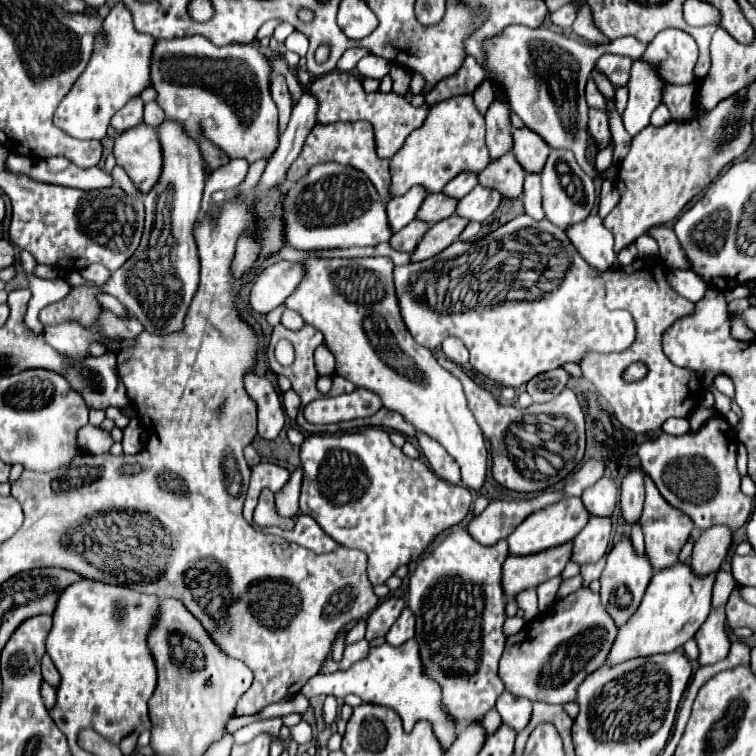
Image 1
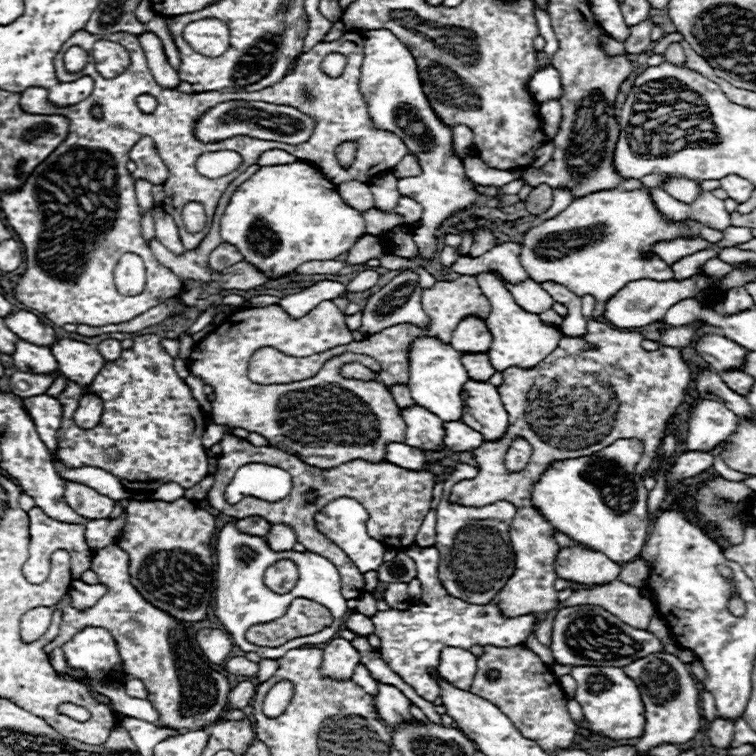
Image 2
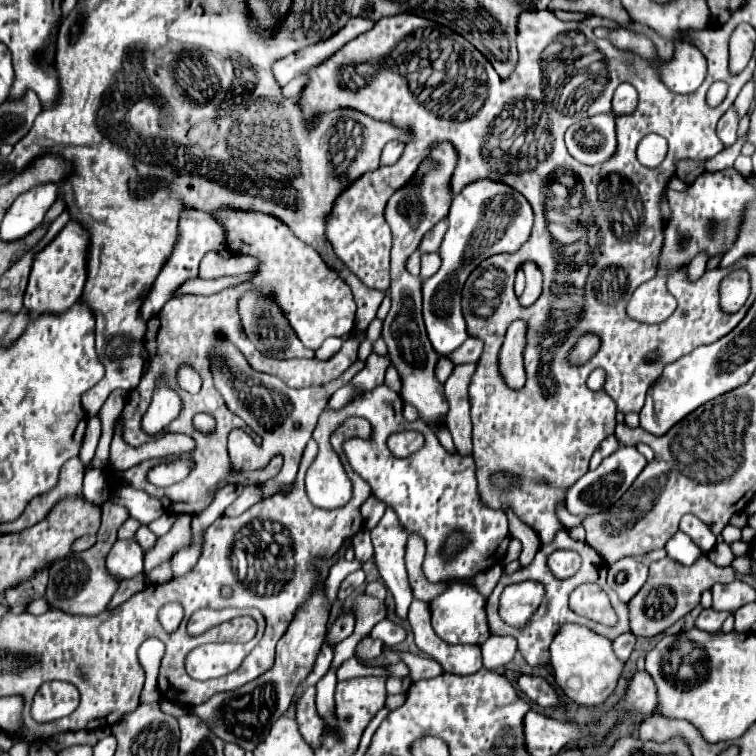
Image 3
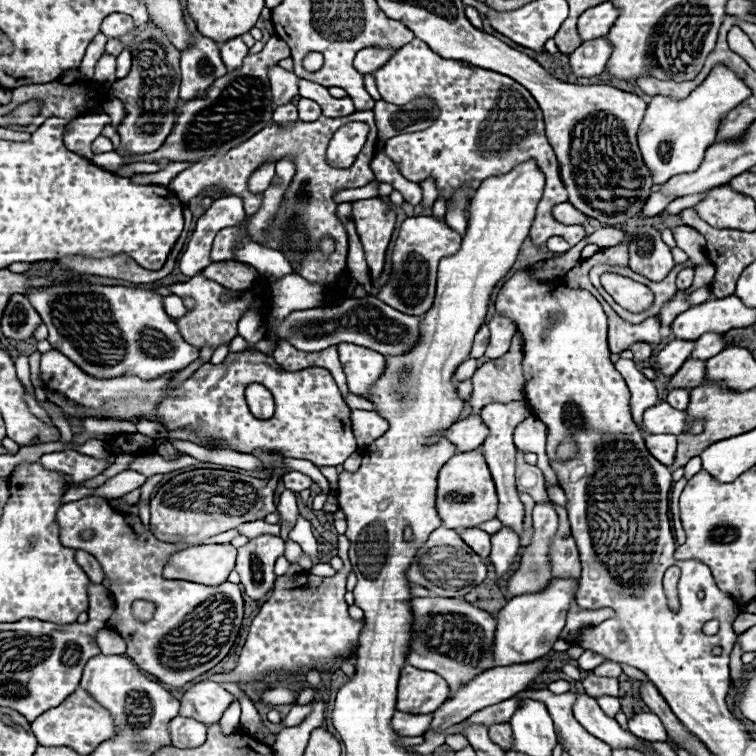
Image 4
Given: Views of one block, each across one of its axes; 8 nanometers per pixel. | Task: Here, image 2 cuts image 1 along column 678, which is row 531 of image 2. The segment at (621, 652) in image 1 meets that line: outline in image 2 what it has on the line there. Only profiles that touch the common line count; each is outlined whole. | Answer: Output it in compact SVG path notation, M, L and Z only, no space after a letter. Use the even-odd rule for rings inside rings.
M616 440L592 456L554 462L532 488L532 506L574 542L600 550L614 562L630 562L648 534L648 490L634 470L644 446L640 440Z

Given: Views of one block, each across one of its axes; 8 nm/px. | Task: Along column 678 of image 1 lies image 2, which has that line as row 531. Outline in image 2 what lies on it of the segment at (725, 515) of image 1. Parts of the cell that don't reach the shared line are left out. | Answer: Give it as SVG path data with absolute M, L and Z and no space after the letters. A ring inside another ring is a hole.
M458 464L444 484L444 496L436 510L436 548L440 552L438 578L446 592L470 604L490 604L494 596L514 574L514 548L510 542L510 524L516 508L506 500L486 506L463 506L450 502L452 486L476 476L470 464Z

